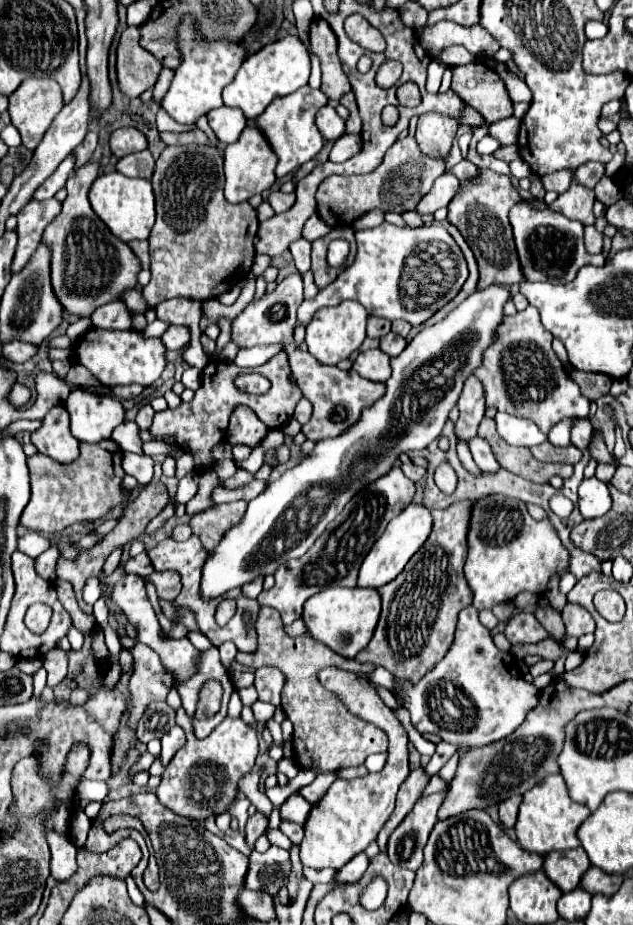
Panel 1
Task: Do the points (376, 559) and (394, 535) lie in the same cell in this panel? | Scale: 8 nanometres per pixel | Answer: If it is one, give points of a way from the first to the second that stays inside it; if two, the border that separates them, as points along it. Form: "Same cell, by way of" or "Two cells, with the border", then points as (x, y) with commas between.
Same cell, by way of (388, 548)

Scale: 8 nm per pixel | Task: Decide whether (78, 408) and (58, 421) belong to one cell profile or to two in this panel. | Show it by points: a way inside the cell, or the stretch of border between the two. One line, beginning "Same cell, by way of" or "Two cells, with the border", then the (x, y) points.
Two cells, with the border (65, 405), (70, 416), (70, 429), (72, 435), (74, 435), (74, 437), (76, 437), (76, 439), (78, 439), (79, 442)

